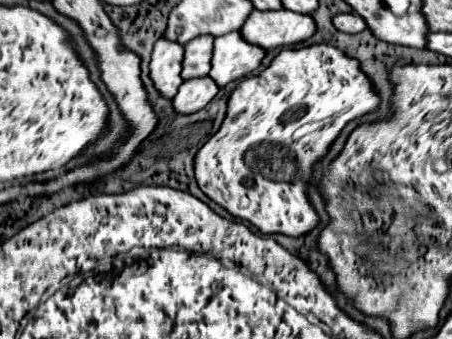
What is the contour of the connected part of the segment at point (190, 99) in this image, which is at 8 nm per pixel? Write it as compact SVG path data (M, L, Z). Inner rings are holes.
M210 77L186 79L180 85L178 93L174 95L172 105L178 113L194 113L206 107L206 103L210 103L216 93L218 93L218 85Z

